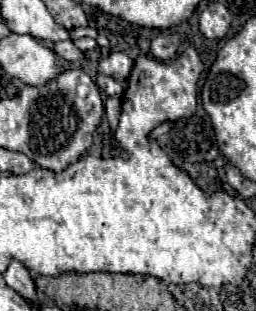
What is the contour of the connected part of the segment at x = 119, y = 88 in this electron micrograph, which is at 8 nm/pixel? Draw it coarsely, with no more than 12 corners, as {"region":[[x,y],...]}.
{"region":[[106,77],[105,85],[98,85],[108,96],[121,98],[127,80]]}

